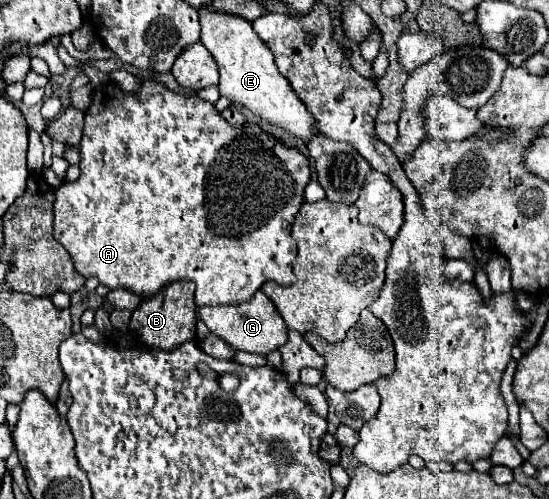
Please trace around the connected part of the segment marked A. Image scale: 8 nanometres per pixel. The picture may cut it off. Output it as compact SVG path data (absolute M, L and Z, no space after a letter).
M140 80L138 92L124 92L116 82L106 82L102 86L96 86L92 92L92 104L86 110L86 122L84 122L84 136L80 140L80 178L76 182L64 182L54 194L54 238L70 252L74 268L82 272L84 278L96 276L100 278L100 284L114 288L126 288L132 290L144 298L150 298L156 294L164 284L170 284L174 280L194 280L196 282L196 304L240 304L254 296L256 290L268 280L290 286L294 284L296 276L292 274L292 262L296 258L296 242L290 236L294 218L304 204L304 188L310 182L310 162L308 158L294 146L280 142L278 150L278 138L272 134L266 134L258 124L244 122L240 128L228 124L222 120L220 112L214 108L214 104L198 98L198 96L182 96L172 90L168 90L164 84L154 80Z

